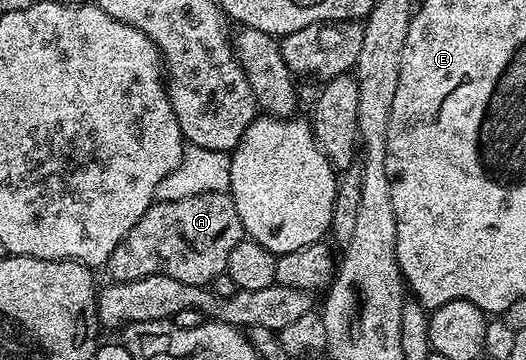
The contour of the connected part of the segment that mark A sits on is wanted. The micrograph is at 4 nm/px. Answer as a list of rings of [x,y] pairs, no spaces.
[[[225,191],[208,193],[192,193],[190,197],[179,197],[175,201],[157,201],[149,206],[149,210],[131,227],[131,231],[111,251],[107,272],[113,281],[134,281],[147,275],[171,275],[171,279],[179,279],[179,283],[208,286],[215,275],[225,272],[227,255],[235,251],[235,247],[246,236],[243,223],[239,219],[239,211],[235,211],[233,198]]]

